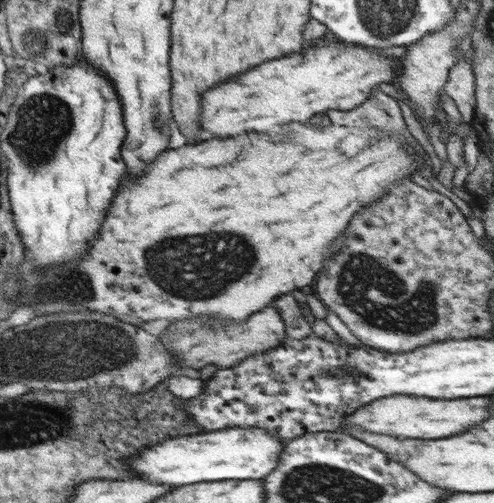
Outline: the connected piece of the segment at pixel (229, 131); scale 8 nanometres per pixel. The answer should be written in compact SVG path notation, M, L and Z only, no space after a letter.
M323 41L307 44L304 51L304 61L300 53L294 53L290 57L266 61L262 65L240 77L206 91L206 97L202 95L202 129L210 131L214 137L234 137L242 133L280 133L272 131L272 125L286 125L286 123L306 123L312 115L322 113L326 109L354 109L356 105L364 103L368 95L374 91L378 83L394 83L396 81L399 64L396 59L381 55L379 49L358 45L357 43L336 42L326 45Z

